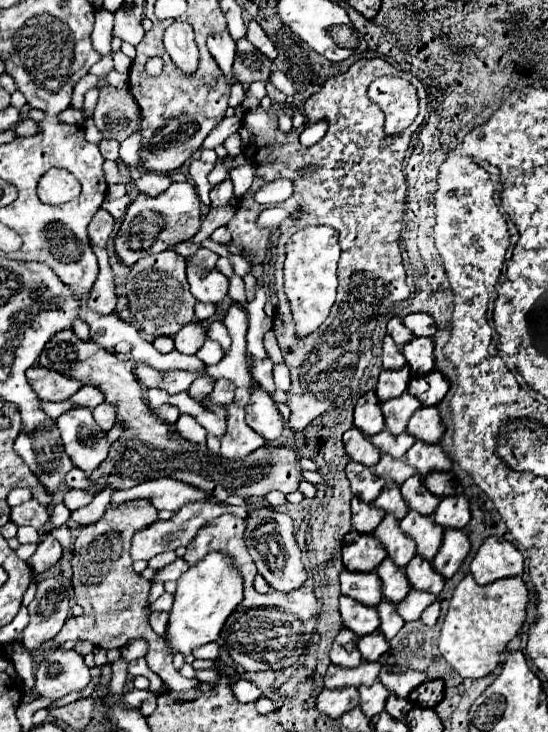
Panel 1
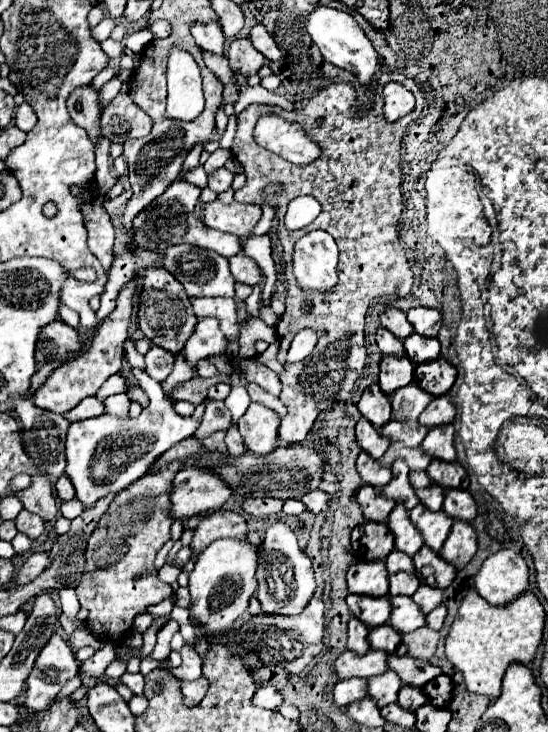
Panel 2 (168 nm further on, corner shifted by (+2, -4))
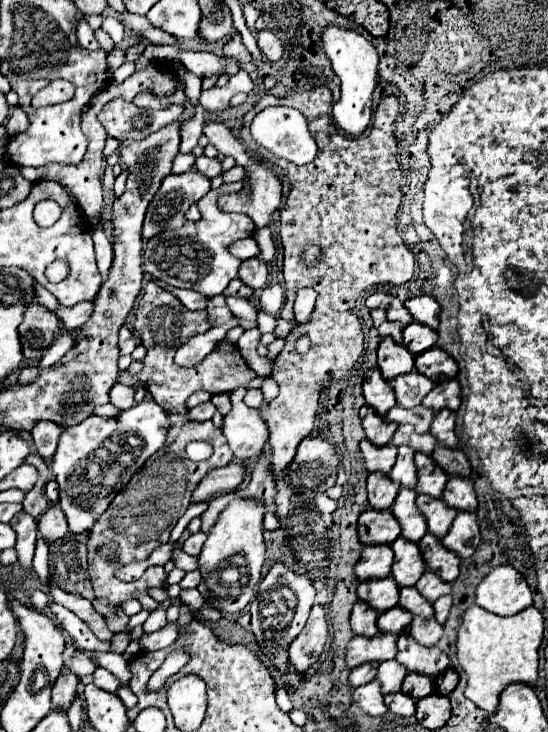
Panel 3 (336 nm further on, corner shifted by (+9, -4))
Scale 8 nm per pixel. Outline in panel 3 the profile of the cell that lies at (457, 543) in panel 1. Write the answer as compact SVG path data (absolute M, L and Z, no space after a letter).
M458 512L448 534L442 538L444 548L458 554L462 560L474 554L478 542L480 542L480 530L474 512Z

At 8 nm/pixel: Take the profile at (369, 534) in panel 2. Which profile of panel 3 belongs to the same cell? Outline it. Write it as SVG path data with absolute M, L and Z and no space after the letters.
M364 510L358 518L358 538L366 544L392 544L400 536L400 526L390 510Z

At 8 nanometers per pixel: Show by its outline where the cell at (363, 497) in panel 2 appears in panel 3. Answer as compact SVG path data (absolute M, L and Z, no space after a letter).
M370 474L368 476L368 502L374 510L388 510L400 490L396 482L388 482L386 474Z

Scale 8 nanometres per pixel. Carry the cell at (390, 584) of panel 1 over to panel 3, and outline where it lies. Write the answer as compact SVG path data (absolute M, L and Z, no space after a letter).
M398 538L392 542L394 550L394 562L392 562L392 578L394 582L404 588L404 586L414 586L420 576L424 574L424 560L420 556L418 544L408 542L404 538Z

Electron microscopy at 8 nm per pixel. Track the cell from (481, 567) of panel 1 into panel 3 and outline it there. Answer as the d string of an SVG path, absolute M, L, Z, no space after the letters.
M510 564L494 566L476 588L476 604L498 616L512 616L532 606L532 592Z

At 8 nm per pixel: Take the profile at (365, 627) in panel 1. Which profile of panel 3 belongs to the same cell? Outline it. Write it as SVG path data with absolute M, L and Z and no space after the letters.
M392 578L368 580L356 588L356 596L360 602L382 612L398 604L398 586Z

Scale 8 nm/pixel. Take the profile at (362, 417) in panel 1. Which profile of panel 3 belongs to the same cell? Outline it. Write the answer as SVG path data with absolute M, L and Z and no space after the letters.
M376 366L366 372L364 400L366 400L366 406L370 406L378 416L388 414L388 410L396 404L394 390L392 390L390 382L386 382L382 378L382 374L380 374L380 370Z

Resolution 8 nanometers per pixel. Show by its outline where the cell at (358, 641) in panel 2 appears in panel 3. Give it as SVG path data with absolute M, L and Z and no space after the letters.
M358 602L352 610L352 616L350 616L350 626L352 626L352 632L356 636L368 636L368 638L374 638L378 634L378 628L376 628L376 618L378 618L378 612L372 610L370 606Z

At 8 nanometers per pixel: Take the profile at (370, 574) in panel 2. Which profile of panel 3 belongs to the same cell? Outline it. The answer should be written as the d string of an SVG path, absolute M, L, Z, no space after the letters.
M364 546L362 556L354 566L354 574L360 582L366 582L368 578L388 578L392 558L390 546Z

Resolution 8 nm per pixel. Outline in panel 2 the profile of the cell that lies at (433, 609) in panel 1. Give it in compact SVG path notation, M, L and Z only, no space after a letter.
M441 604L427 614L427 626L433 628L433 630L441 630L441 626L445 622L445 616L447 616L447 608Z

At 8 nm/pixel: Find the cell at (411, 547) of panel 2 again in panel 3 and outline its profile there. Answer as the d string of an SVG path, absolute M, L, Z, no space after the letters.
M402 488L390 508L390 512L394 514L394 518L402 528L402 538L408 538L408 542L418 542L428 532L426 522L418 512L414 500L416 500L416 492Z

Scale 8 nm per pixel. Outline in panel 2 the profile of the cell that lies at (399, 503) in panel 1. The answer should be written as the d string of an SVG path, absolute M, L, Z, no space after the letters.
M401 458L393 462L393 478L391 482L381 490L383 496L393 498L395 502L403 502L407 506L407 510L413 510L419 504L419 498L415 496L415 490L409 482L409 466L407 462L403 462Z

